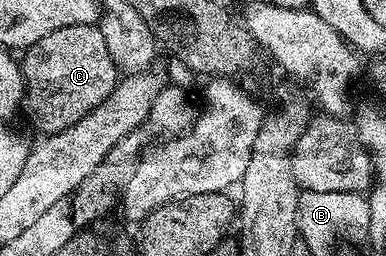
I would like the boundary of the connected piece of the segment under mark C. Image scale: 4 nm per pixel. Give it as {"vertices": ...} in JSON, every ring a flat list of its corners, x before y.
{"vertices":[[97,25,59,27,59,31,43,35,39,43,24,50,19,64,25,81,25,105,45,135,79,123,83,115,111,95,119,80,117,65,111,59,111,51,107,51,107,39,103,39,103,31]]}

